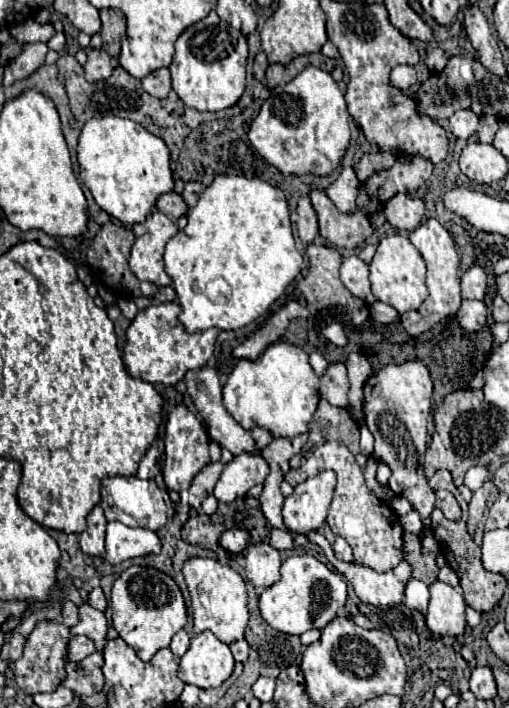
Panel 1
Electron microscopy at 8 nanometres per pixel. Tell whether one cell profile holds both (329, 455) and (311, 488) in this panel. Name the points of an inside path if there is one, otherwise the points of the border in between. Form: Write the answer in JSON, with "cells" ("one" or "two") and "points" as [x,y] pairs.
{"cells":"two","points":[[294,487],[298,483],[304,483],[310,477],[316,477],[320,471],[334,471],[337,477],[337,485],[326,522]]}

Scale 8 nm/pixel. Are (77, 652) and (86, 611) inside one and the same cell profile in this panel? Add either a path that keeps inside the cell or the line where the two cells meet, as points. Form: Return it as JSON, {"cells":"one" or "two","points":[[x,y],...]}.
{"cells":"two","points":[[73,635],[86,635],[86,637],[92,639],[92,641],[94,641],[95,643],[97,652]]}

